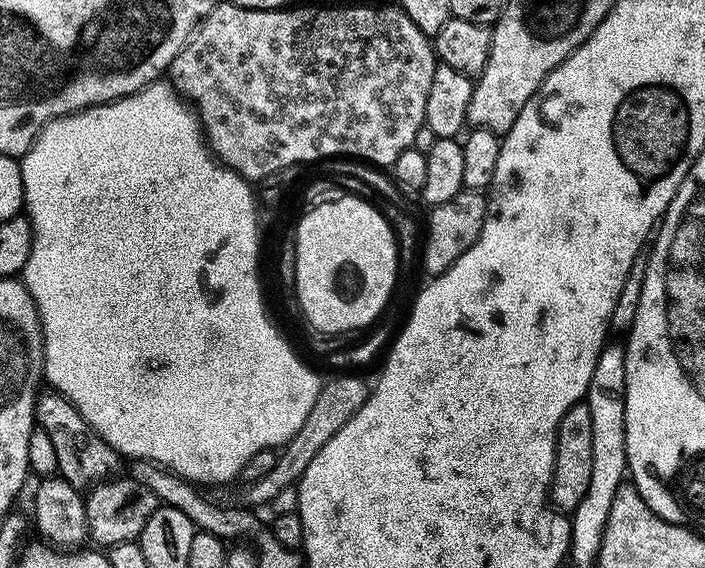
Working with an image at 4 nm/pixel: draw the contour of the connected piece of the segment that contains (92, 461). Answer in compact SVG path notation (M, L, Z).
M41 391L36 401L35 427L44 430L54 446L58 475L70 482L70 486L81 490L115 477L116 467L122 463L120 453L114 451L93 428L89 428L86 418L82 418L80 411L63 394L47 391Z

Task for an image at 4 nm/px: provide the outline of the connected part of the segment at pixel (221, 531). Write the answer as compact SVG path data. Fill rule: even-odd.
M132 460L130 466L132 466L131 479L154 490L161 505L182 510L182 514L186 514L186 518L190 518L199 531L214 534L225 542L236 542L239 541L236 540L239 536L248 536L255 530L256 520L252 517L255 515L249 509L229 506L227 503L215 504L200 493L203 491L193 481L185 480L184 477L161 468L159 464L154 464L151 460Z

